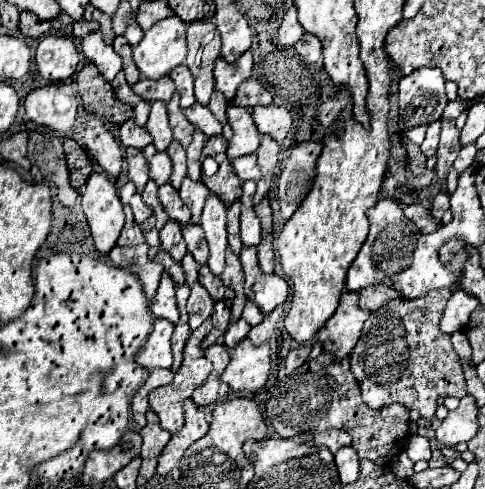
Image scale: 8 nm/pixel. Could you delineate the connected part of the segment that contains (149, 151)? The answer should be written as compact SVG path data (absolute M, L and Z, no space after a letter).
M149 144L149 148L143 148L143 156L151 168L149 176L157 182L157 186L169 182L169 176L173 172L173 164L171 164L171 158L167 156L167 152L159 152L159 150L155 150L153 144Z

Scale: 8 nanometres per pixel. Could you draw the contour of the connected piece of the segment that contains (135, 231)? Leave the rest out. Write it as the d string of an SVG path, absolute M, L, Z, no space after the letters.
M123 206L125 210L125 226L123 226L123 232L117 240L117 246L139 246L145 242L143 234L141 234L141 226L133 222L133 212L131 212L131 206Z

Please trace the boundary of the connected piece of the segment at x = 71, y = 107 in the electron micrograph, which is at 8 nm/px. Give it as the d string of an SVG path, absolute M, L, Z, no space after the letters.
M49 84L31 90L23 106L29 120L57 132L67 132L75 122L79 100L71 84Z

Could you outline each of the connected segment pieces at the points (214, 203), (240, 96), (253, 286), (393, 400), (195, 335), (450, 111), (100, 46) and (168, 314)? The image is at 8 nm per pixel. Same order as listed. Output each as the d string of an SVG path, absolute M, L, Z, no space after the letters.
M211 192L201 214L201 228L205 230L205 240L209 244L207 266L213 274L221 276L225 268L227 250L227 230L225 230L225 204Z
M247 78L241 86L239 92L235 94L235 100L229 100L229 104L235 106L267 106L271 104L273 96L257 82L257 78Z
M245 246L239 254L243 272L245 272L245 292L247 298L253 300L263 314L269 314L275 306L283 304L289 286L283 278L275 274L265 274L259 264L257 264L257 248L255 246Z
M441 288L419 300L395 298L371 312L357 346L349 354L351 372L369 408L403 404L407 410L417 410L421 418L431 420L439 396L461 398L467 394L463 366L451 346L451 336L439 328L451 294L449 288Z
M207 318L197 330L191 332L191 336L189 336L189 340L187 340L187 344L185 344L185 350L183 350L183 364L181 364L181 368L175 372L173 382L167 384L167 386L163 386L163 388L155 388L155 390L151 392L151 396L149 396L149 406L151 406L151 410L159 416L161 426L163 426L165 430L169 430L171 434L175 434L175 432L183 426L183 402L185 402L187 398L191 398L193 390L195 390L199 384L203 384L203 382L207 380L209 372L211 372L211 362L205 358L205 354L203 354L203 350L201 350L201 340L209 334L209 330L211 330L211 320Z
M455 100L455 102L447 102L447 106L445 106L441 118L443 118L443 120L455 120L463 110L465 110L465 106L463 106L459 100Z
M91 32L81 38L83 54L89 62L93 62L105 80L113 80L115 74L121 70L121 56L113 50L113 46L103 42L101 32Z
M169 274L161 276L159 288L149 302L149 308L157 318L167 318L173 324L179 322L179 310L177 310L177 302L175 302L175 282L171 280Z

